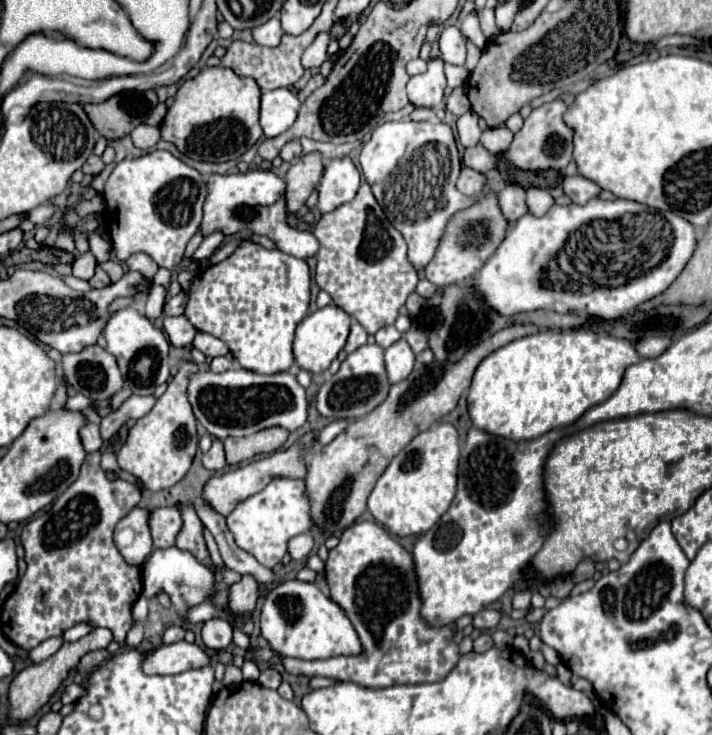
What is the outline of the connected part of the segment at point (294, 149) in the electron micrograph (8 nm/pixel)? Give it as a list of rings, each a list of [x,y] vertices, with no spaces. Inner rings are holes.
[[[299,140],[287,142],[287,144],[283,146],[283,150],[281,150],[279,156],[281,156],[285,162],[293,162],[295,158],[299,158],[299,156],[301,156],[301,144],[299,144]]]

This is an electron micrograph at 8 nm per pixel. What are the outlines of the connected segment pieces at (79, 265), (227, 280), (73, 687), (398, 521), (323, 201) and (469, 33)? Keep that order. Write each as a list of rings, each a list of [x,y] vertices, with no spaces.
[[[91,252],[79,254],[73,260],[73,276],[83,278],[83,280],[91,280],[93,272],[95,272],[95,266],[97,266],[97,262],[95,262],[95,256]]]
[[[243,242],[227,260],[207,268],[197,278],[197,282],[191,284],[185,316],[197,330],[203,330],[223,340],[241,368],[253,370],[257,374],[287,372],[295,362],[291,350],[295,328],[309,310],[309,282],[311,274],[305,260],[289,256],[281,250],[267,250],[259,244]]]
[[[69,684],[69,686],[63,690],[61,702],[63,702],[63,704],[71,704],[71,702],[75,702],[79,696],[83,696],[83,694],[85,694],[85,688],[81,688],[81,686],[77,686],[77,684]]]
[[[441,422],[417,434],[387,466],[369,496],[369,512],[395,536],[427,532],[449,508],[459,466],[459,434],[453,424]]]
[[[349,156],[329,160],[325,164],[321,182],[317,186],[317,192],[319,192],[317,210],[321,214],[325,214],[325,212],[331,212],[337,206],[353,200],[359,190],[359,176],[361,174]]]
[[[469,14],[463,22],[461,22],[461,30],[463,34],[475,42],[475,46],[479,50],[485,50],[485,44],[487,44],[487,38],[481,34],[481,28],[479,28],[479,20],[475,14]]]

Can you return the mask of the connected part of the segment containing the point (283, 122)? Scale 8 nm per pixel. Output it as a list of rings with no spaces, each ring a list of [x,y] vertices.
[[[271,90],[261,94],[261,128],[265,138],[275,138],[293,126],[299,112],[299,98],[287,90]]]

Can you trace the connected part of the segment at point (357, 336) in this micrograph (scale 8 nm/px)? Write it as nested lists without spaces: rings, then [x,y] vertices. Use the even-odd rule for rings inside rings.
[[[353,320],[351,322],[351,332],[349,332],[349,338],[347,338],[347,344],[345,344],[345,352],[351,354],[353,350],[357,350],[359,346],[363,346],[365,342],[367,342],[365,328],[357,320]]]

